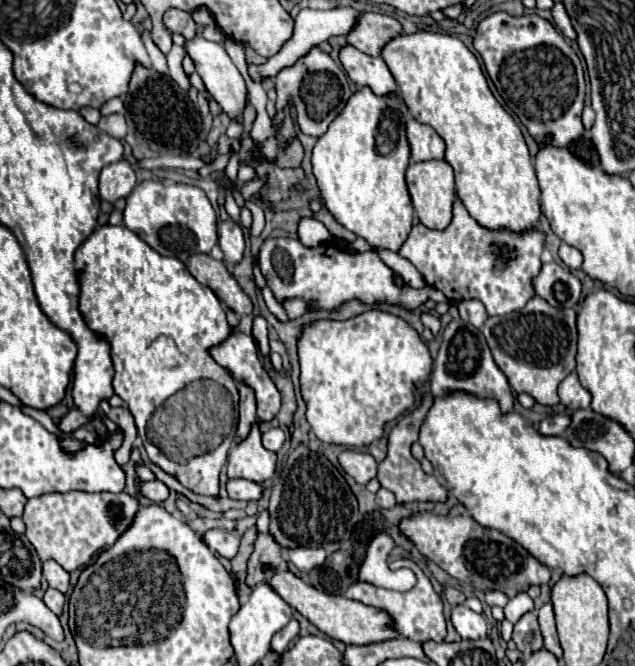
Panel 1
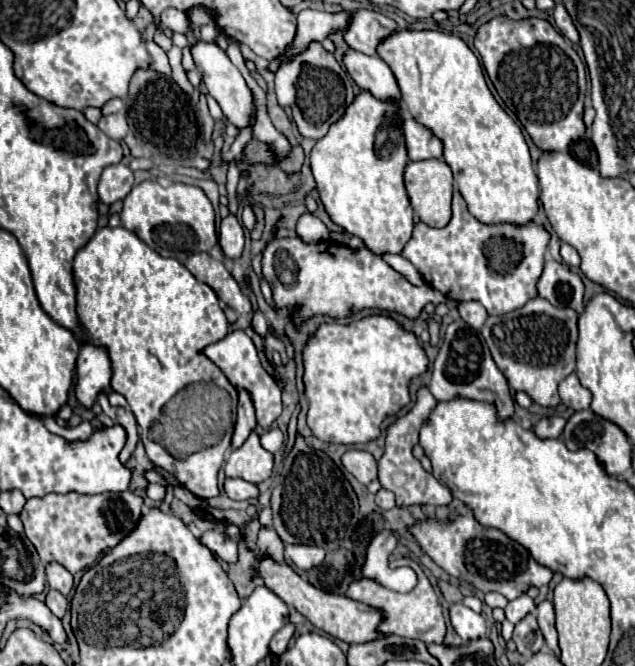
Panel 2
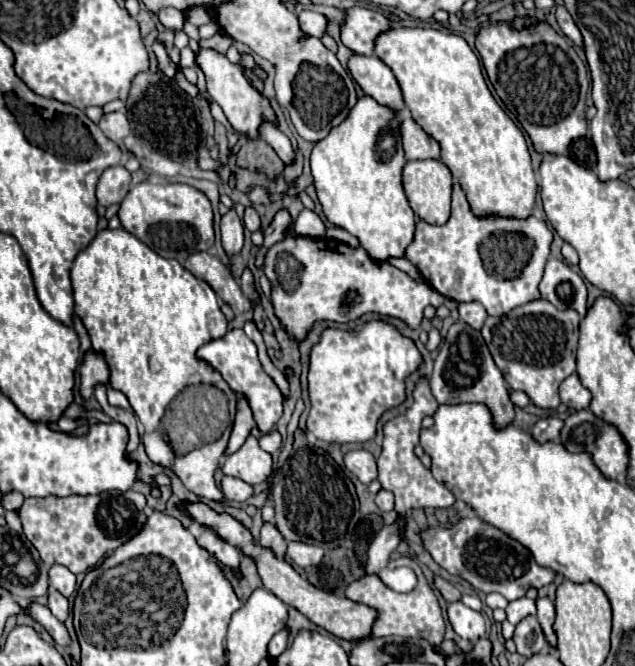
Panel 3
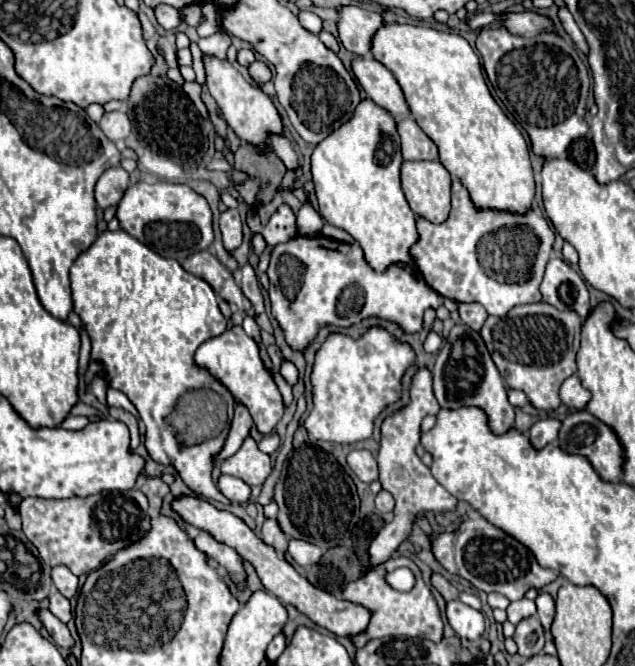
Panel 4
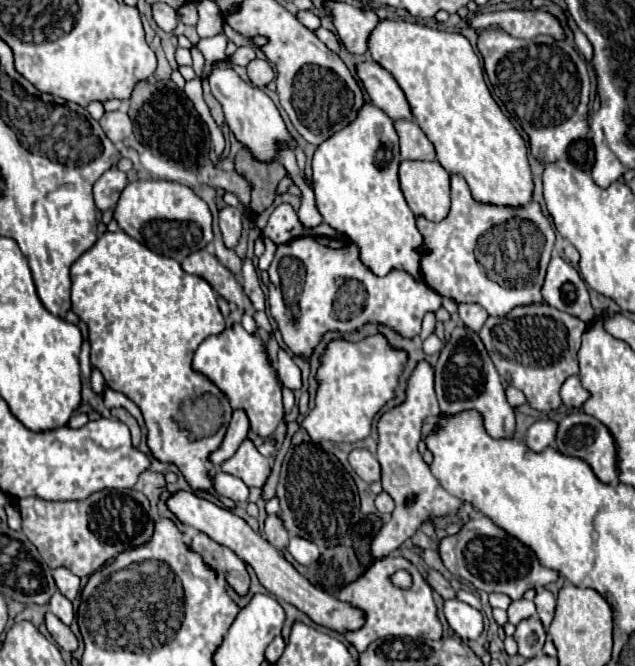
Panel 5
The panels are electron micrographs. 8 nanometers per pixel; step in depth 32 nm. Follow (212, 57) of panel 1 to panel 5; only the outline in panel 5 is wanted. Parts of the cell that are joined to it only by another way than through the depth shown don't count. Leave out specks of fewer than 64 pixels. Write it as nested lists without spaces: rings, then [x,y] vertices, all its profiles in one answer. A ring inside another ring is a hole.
[[[212,62],[212,70],[208,74],[212,96],[220,102],[224,110],[224,118],[228,128],[234,132],[234,136],[258,158],[258,160],[272,160],[276,158],[276,142],[288,142],[294,148],[294,140],[286,130],[286,124],[274,106],[274,102],[268,98],[266,92],[258,90],[250,82],[244,82],[232,68],[220,68],[218,62]]]

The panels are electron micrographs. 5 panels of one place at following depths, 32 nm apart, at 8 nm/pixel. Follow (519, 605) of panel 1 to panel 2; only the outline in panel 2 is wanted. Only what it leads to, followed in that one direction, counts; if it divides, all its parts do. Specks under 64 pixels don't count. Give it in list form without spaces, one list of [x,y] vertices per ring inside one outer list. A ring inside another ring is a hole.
[[[522,594],[520,598],[510,600],[508,606],[504,608],[504,612],[506,612],[506,620],[510,620],[512,624],[516,624],[526,614],[534,614],[536,612],[536,604],[534,604],[534,600],[528,594]]]

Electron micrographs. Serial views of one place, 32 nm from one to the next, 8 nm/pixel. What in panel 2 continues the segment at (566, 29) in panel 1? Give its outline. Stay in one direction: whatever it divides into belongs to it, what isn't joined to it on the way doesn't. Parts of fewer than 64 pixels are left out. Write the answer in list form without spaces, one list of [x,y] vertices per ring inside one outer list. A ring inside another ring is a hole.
[[[556,4],[556,8],[554,8],[554,22],[564,36],[568,36],[574,44],[578,44],[578,32],[576,32],[576,28],[574,28],[574,24],[562,4]]]

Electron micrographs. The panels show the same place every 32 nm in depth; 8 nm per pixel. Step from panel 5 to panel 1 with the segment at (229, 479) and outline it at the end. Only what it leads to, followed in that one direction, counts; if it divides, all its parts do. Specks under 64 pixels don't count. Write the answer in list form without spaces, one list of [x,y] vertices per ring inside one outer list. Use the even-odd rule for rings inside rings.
[[[228,480],[226,488],[228,488],[230,498],[246,500],[246,502],[248,500],[258,502],[262,498],[262,492],[264,492],[264,488],[258,482],[252,482],[252,480]]]

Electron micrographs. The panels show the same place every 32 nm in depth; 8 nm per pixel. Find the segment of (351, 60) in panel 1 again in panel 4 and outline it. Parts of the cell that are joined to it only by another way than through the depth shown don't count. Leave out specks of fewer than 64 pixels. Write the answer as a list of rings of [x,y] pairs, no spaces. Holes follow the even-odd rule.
[[[356,58],[352,60],[352,72],[368,98],[372,98],[378,106],[386,108],[392,116],[408,114],[408,104],[402,88],[382,62],[376,58]]]

